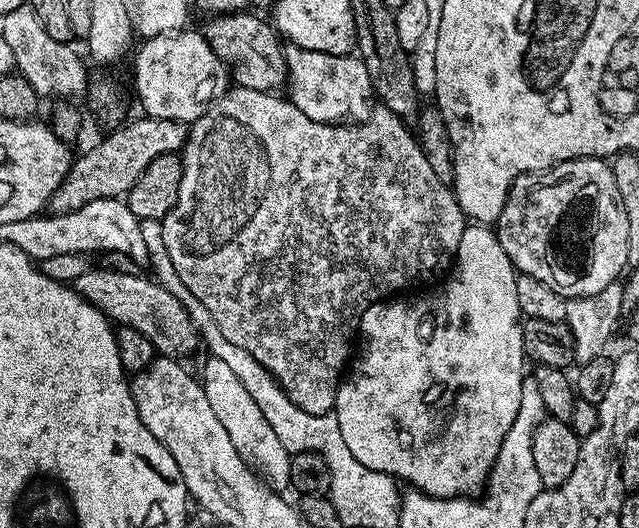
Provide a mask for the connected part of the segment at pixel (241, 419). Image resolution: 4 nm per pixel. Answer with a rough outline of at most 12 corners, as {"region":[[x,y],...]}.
{"region":[[228,362],[200,378],[246,464],[274,491],[291,487],[291,453]]}

